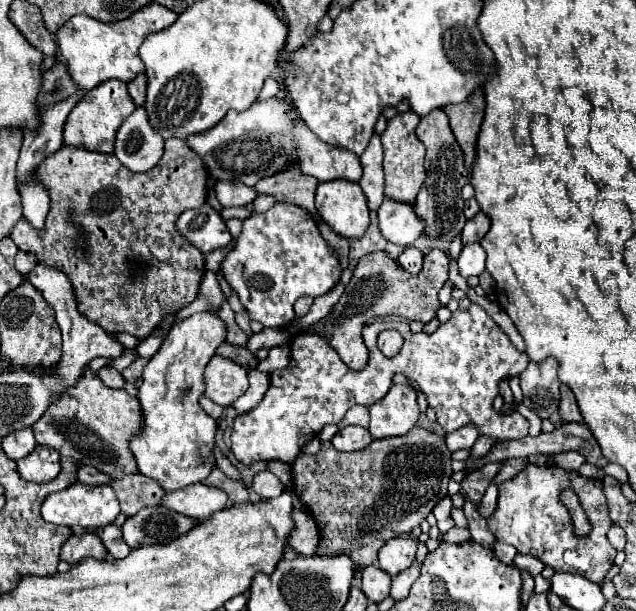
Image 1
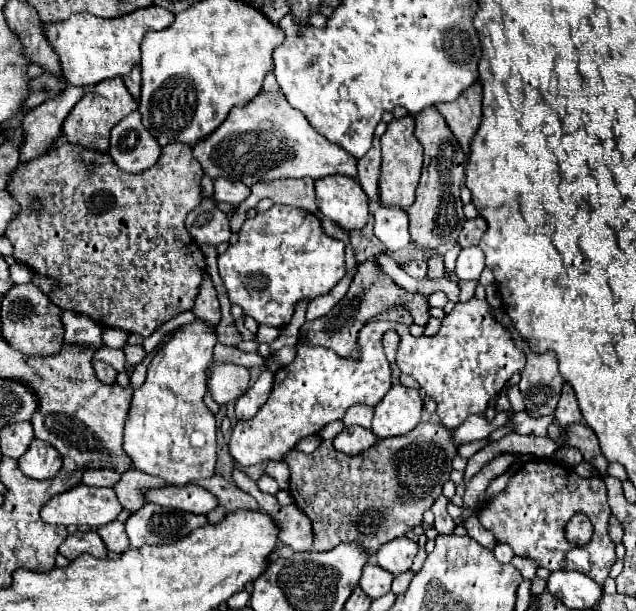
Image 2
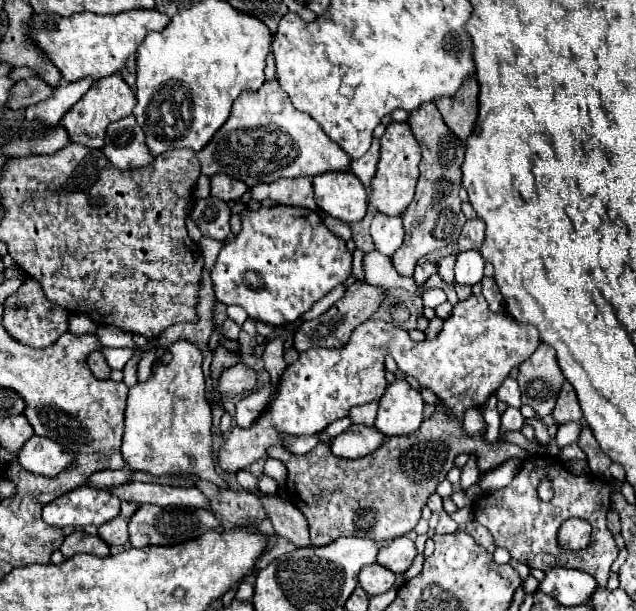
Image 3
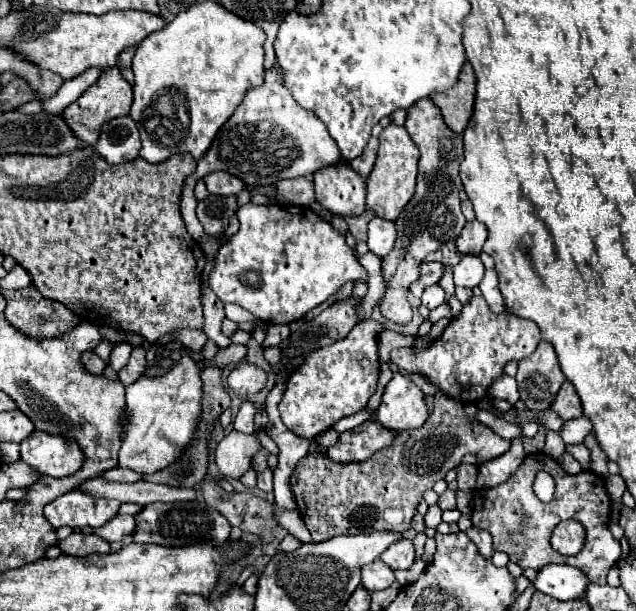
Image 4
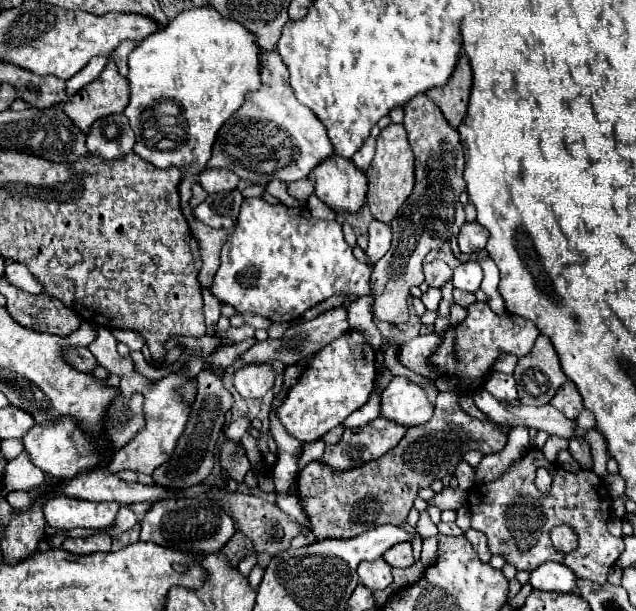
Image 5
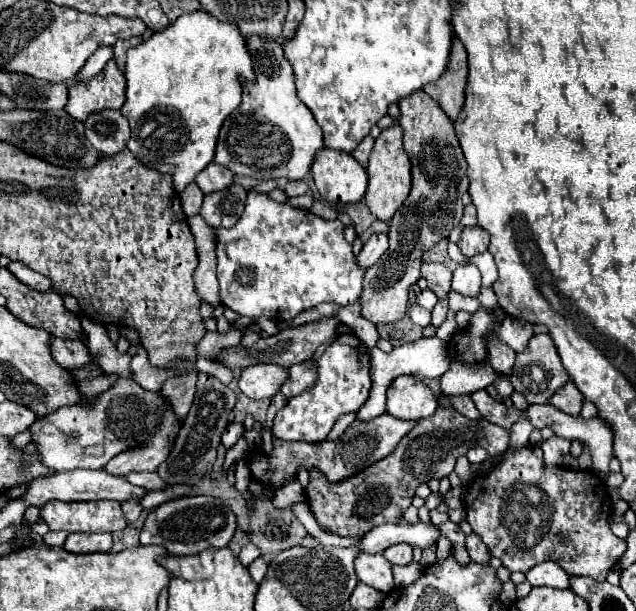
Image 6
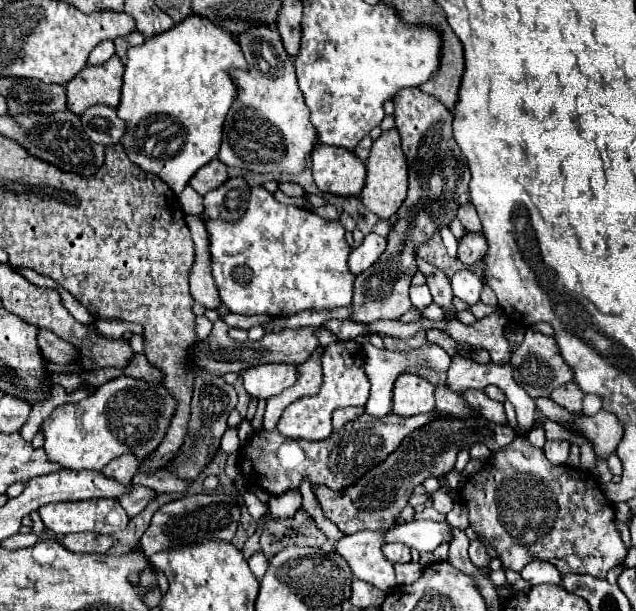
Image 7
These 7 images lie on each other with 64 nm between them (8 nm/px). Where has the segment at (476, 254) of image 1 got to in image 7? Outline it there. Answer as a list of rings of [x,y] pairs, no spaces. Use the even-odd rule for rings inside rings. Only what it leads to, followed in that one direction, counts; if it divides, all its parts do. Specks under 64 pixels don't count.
[[[462,268],[454,278],[452,278],[452,290],[454,296],[466,302],[468,306],[476,304],[480,300],[480,290],[482,290],[482,280],[468,268]]]

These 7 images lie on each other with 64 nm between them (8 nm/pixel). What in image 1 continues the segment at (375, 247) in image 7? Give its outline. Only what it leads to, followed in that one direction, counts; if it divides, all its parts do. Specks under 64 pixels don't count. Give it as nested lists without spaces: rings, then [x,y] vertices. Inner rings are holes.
[[[384,198],[378,208],[378,230],[388,242],[410,246],[422,236],[422,222],[414,216],[414,208],[410,204]]]

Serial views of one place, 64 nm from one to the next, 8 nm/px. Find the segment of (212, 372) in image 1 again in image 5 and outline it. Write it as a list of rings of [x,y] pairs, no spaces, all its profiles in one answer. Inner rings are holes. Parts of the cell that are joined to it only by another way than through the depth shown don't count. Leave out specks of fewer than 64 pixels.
[[[248,364],[234,374],[234,386],[244,398],[264,398],[274,380],[276,370],[270,364]]]

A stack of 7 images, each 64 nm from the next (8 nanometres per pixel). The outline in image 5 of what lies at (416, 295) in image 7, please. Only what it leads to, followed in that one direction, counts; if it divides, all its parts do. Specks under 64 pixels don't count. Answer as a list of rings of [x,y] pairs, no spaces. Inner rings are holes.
[[[428,288],[428,290],[422,294],[422,302],[424,302],[426,310],[436,310],[440,298],[442,298],[442,296],[440,296],[438,288]]]

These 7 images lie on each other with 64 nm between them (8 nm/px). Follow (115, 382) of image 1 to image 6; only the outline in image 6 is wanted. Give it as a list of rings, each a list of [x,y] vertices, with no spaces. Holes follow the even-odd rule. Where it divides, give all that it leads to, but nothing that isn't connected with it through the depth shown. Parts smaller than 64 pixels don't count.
[[[52,336],[50,354],[54,356],[54,362],[58,362],[62,368],[68,368],[68,370],[80,368],[90,362],[90,354],[80,340],[62,340]]]

